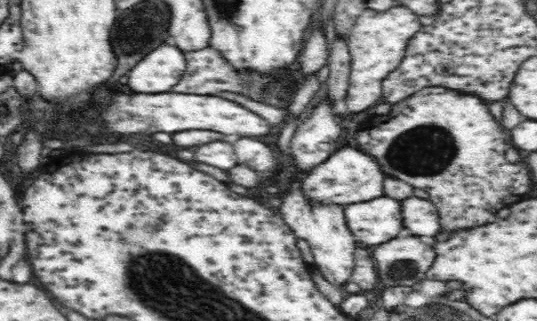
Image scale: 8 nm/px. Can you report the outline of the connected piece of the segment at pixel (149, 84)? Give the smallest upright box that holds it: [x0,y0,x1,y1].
[125,41,186,94]

